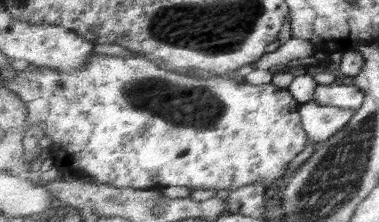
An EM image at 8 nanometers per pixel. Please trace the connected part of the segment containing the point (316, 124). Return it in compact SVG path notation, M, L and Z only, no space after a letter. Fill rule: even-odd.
M313 100L301 108L303 126L313 141L330 141L340 133L356 115L355 109L344 109L330 105L322 105Z

